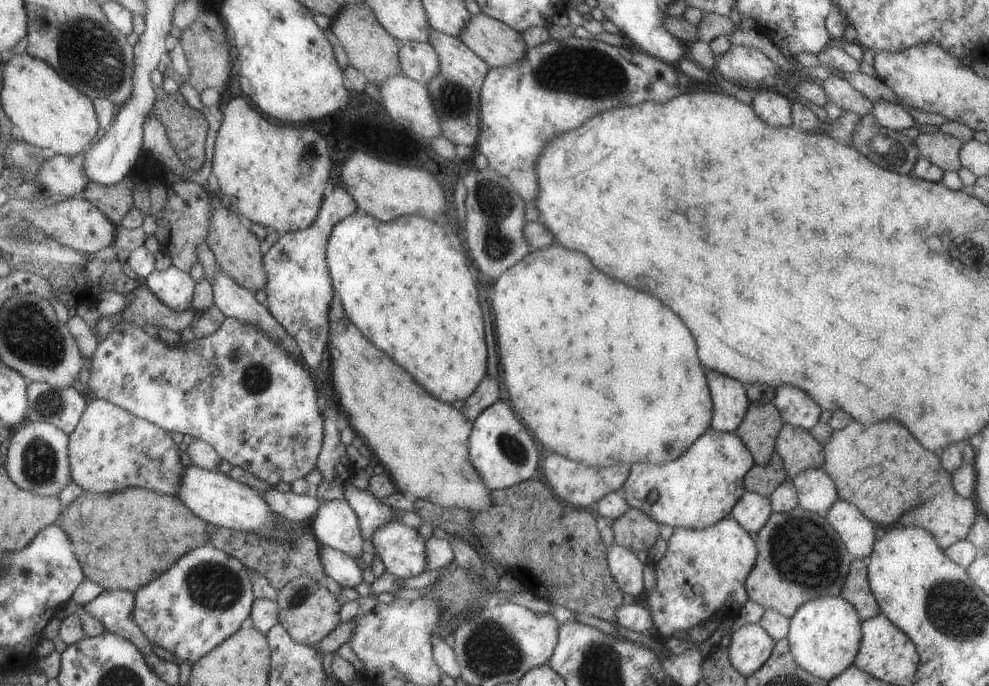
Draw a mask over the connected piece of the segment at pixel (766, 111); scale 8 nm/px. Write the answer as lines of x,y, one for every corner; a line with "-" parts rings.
758,86
752,93
753,112
770,126
793,125
791,100
771,86

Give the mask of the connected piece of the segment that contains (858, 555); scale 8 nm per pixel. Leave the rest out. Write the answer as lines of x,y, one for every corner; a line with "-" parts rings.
838,499
829,508
826,518
832,528
840,535
841,540
844,541
845,548
848,549
854,559
868,560
870,558
876,542
875,524
872,522
872,518
865,516
857,506
842,499

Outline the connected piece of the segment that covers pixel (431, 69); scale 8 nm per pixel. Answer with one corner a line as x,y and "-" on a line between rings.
400,41
399,61
403,74
420,84
427,85
438,73
440,68
439,54
428,43

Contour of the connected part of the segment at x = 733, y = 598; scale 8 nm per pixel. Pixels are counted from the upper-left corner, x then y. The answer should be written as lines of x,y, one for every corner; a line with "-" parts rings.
732,516
705,529
676,527
667,540
667,552
655,565
657,587
648,593
648,606
656,628
667,638
677,630
720,618
737,619
749,600
746,578
758,554
757,542

